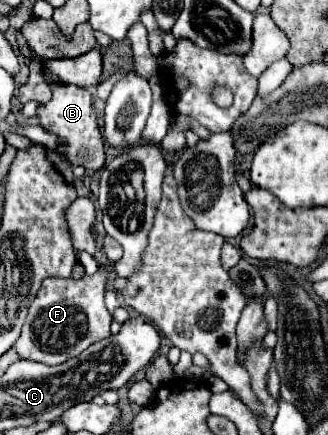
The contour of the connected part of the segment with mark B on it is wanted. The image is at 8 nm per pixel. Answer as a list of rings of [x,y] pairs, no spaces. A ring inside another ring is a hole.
[[[43,71],[45,81],[53,85],[53,97],[49,103],[39,105],[37,117],[45,131],[59,137],[57,151],[63,153],[71,165],[83,165],[85,169],[101,169],[105,165],[105,153],[103,153],[103,135],[97,125],[97,115],[93,109],[93,97],[87,89],[81,89],[77,85],[65,85],[53,75],[51,71]]]

